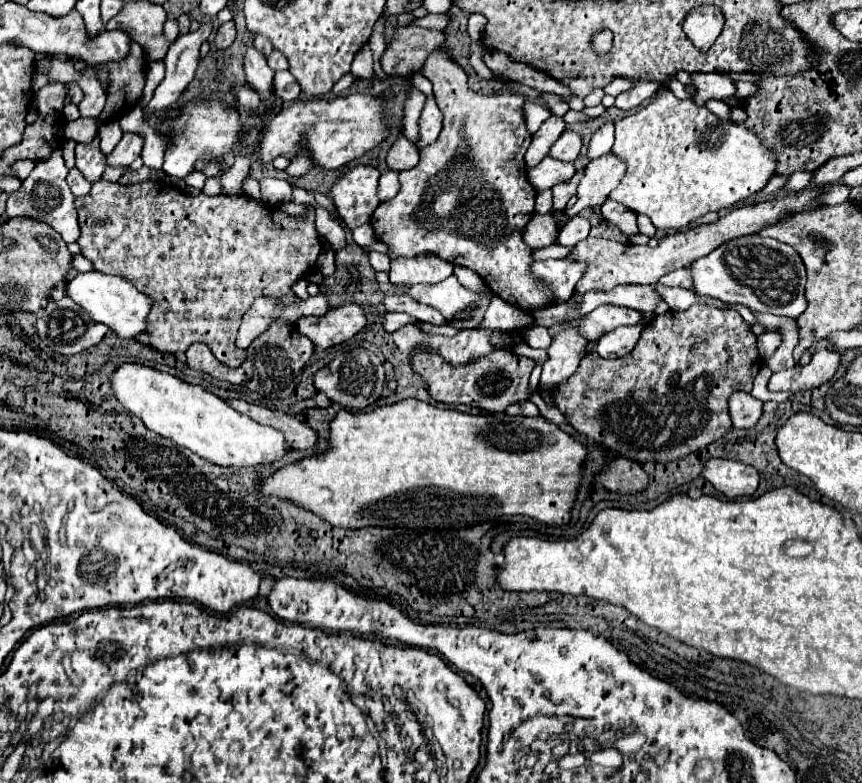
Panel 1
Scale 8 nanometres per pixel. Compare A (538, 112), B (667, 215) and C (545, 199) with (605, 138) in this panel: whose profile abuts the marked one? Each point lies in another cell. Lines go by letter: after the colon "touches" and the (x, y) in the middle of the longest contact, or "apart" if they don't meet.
A: apart
B: touches (614, 136)
C: apart

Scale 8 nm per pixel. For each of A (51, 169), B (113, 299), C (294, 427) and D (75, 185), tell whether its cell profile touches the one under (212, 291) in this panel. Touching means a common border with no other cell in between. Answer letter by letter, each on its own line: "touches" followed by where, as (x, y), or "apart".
A: touches (78, 219)
B: touches (134, 288)
C: apart
D: touches (86, 193)

